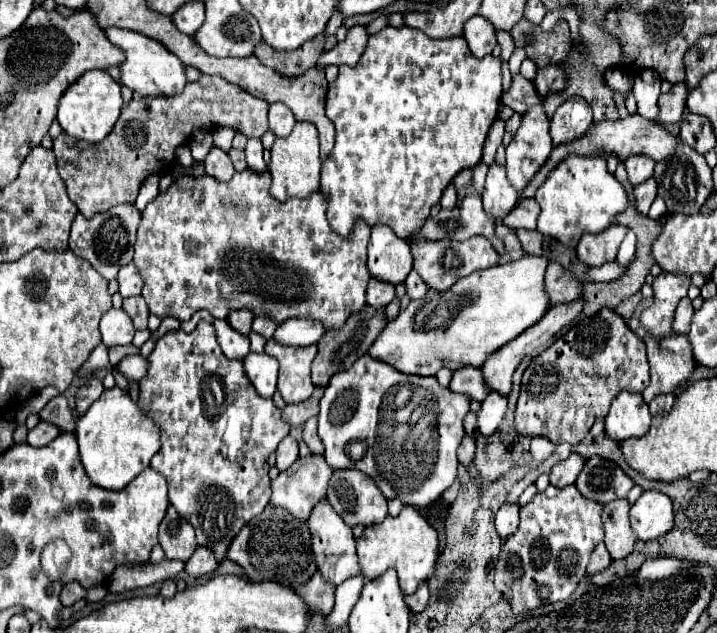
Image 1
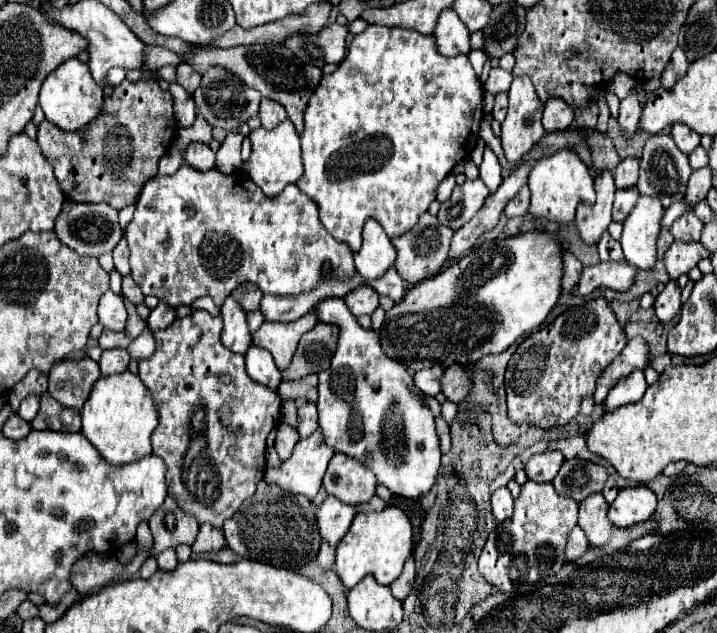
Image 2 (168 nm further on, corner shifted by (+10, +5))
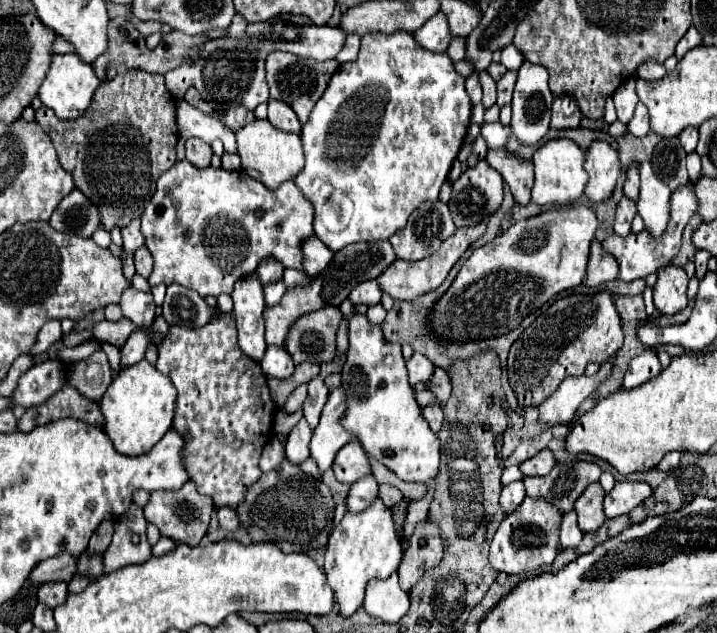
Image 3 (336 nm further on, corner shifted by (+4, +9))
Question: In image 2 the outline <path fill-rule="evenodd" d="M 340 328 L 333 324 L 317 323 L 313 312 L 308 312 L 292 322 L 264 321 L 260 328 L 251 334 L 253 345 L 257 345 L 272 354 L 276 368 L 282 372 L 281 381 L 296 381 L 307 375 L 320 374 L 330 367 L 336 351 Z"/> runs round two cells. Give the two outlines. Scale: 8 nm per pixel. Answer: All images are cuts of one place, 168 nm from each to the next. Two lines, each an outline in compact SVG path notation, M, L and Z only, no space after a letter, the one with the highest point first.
M311 311L300 319L288 323L265 320L251 337L253 345L272 354L276 368L283 372L290 366L302 335L311 331L316 325L316 316Z
M317 323L311 331L304 333L290 366L282 372L281 381L296 381L326 371L336 351L339 334L340 328L327 323Z

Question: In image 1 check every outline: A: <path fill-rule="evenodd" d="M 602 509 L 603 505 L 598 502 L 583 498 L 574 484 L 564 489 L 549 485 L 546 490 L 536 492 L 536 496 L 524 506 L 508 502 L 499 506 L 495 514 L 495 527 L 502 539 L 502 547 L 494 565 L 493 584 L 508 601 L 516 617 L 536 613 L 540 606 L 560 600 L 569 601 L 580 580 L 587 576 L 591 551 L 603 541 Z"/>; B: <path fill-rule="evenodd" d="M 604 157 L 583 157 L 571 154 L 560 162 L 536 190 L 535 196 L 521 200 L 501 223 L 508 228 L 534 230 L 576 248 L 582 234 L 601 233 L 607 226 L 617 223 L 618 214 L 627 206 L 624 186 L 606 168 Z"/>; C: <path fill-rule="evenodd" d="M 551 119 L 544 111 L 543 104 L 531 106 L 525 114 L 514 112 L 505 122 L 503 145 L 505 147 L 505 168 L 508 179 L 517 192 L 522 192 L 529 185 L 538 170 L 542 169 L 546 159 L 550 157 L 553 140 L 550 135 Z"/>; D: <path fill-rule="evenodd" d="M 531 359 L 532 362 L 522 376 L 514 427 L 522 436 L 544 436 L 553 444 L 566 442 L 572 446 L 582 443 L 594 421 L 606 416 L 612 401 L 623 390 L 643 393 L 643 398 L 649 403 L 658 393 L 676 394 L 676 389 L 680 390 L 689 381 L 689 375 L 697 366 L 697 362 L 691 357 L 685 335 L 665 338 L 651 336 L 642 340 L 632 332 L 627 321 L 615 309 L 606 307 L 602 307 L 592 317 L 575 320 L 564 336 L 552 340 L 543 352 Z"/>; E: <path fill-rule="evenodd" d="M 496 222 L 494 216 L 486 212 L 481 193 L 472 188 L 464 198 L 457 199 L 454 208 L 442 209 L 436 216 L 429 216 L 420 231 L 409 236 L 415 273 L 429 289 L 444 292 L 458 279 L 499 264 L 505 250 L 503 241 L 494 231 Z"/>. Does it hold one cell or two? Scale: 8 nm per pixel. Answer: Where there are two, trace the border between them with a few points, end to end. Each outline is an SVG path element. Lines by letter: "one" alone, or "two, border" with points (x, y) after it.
A: two, border (519, 505), (517, 528), (502, 541)
B: two, border (534, 197), (540, 208), (536, 220), (537, 228)
C: two, border (521, 114), (520, 123), (506, 144), (506, 147)
D: two, border (643, 340), (649, 368), (649, 381), (643, 392)
E: two, border (409, 242), (420, 236), (449, 236), (457, 240), (482, 236), (500, 255)

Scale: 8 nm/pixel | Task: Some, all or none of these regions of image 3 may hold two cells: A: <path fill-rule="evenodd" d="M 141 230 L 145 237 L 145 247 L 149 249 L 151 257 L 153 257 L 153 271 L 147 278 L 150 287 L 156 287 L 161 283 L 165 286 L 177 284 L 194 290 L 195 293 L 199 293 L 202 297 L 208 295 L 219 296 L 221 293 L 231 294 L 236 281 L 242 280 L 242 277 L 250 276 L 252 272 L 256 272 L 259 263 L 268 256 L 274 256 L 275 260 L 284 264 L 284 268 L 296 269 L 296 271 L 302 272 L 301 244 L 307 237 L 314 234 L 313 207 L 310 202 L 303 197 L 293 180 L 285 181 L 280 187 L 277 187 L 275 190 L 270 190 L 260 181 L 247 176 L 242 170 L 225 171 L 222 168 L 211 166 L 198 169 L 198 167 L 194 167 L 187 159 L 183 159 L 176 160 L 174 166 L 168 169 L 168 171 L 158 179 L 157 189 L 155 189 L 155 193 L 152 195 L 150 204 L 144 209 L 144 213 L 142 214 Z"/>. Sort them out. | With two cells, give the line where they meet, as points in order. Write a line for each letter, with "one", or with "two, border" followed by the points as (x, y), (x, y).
A: one

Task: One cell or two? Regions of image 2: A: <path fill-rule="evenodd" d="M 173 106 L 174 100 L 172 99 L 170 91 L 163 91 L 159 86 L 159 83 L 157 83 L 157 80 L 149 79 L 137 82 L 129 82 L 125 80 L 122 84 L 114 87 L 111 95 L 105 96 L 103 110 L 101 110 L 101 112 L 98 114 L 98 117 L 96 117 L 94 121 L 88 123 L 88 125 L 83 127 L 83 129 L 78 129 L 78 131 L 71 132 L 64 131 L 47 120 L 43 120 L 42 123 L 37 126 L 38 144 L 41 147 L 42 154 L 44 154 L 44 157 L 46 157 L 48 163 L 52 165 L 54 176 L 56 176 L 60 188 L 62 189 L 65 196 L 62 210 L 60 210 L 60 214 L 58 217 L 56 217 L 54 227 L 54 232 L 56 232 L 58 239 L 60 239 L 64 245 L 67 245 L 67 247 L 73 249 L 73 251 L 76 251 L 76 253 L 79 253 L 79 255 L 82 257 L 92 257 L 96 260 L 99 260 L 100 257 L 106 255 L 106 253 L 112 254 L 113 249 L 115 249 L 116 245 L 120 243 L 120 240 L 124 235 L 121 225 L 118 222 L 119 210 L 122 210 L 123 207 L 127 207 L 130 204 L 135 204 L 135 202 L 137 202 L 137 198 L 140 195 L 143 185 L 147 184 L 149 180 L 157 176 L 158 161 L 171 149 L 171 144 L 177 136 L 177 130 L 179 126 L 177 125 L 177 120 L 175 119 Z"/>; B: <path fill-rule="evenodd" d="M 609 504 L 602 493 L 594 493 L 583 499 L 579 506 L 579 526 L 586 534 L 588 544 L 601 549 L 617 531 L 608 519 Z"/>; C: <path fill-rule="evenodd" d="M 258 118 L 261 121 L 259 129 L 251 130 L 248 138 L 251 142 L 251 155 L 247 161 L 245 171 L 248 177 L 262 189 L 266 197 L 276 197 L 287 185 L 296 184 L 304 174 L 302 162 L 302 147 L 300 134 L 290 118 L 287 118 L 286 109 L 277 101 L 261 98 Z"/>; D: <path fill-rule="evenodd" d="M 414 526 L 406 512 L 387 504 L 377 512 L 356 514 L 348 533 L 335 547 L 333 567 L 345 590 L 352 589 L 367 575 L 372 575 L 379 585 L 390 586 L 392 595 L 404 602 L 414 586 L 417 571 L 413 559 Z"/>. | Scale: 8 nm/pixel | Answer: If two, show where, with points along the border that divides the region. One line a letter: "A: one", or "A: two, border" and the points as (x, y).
A: two, border (65, 198), (81, 202), (103, 201), (118, 210)
B: one
C: two, border (287, 118), (271, 129), (260, 126)
D: two, border (412, 556), (405, 561), (401, 573), (388, 585)

